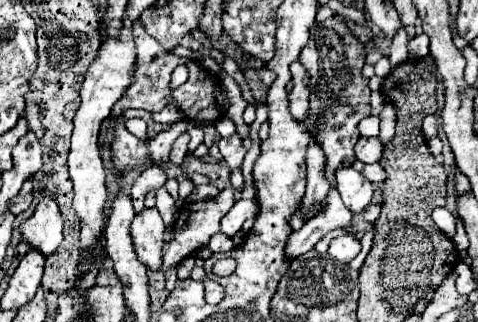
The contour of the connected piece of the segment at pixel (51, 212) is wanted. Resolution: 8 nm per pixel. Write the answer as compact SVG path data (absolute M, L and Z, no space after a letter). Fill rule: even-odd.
M45 196L33 216L19 226L23 242L31 248L37 248L43 256L51 256L57 252L63 242L63 220L55 202L55 196Z

